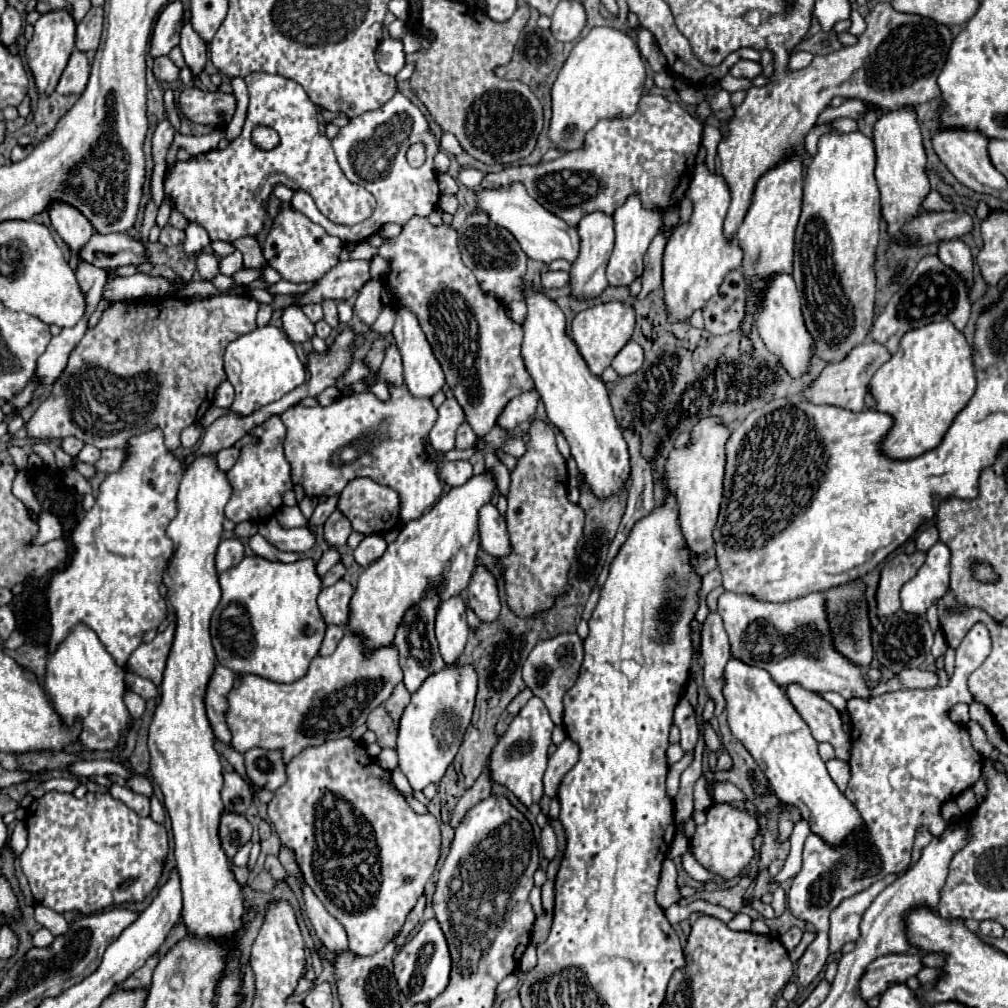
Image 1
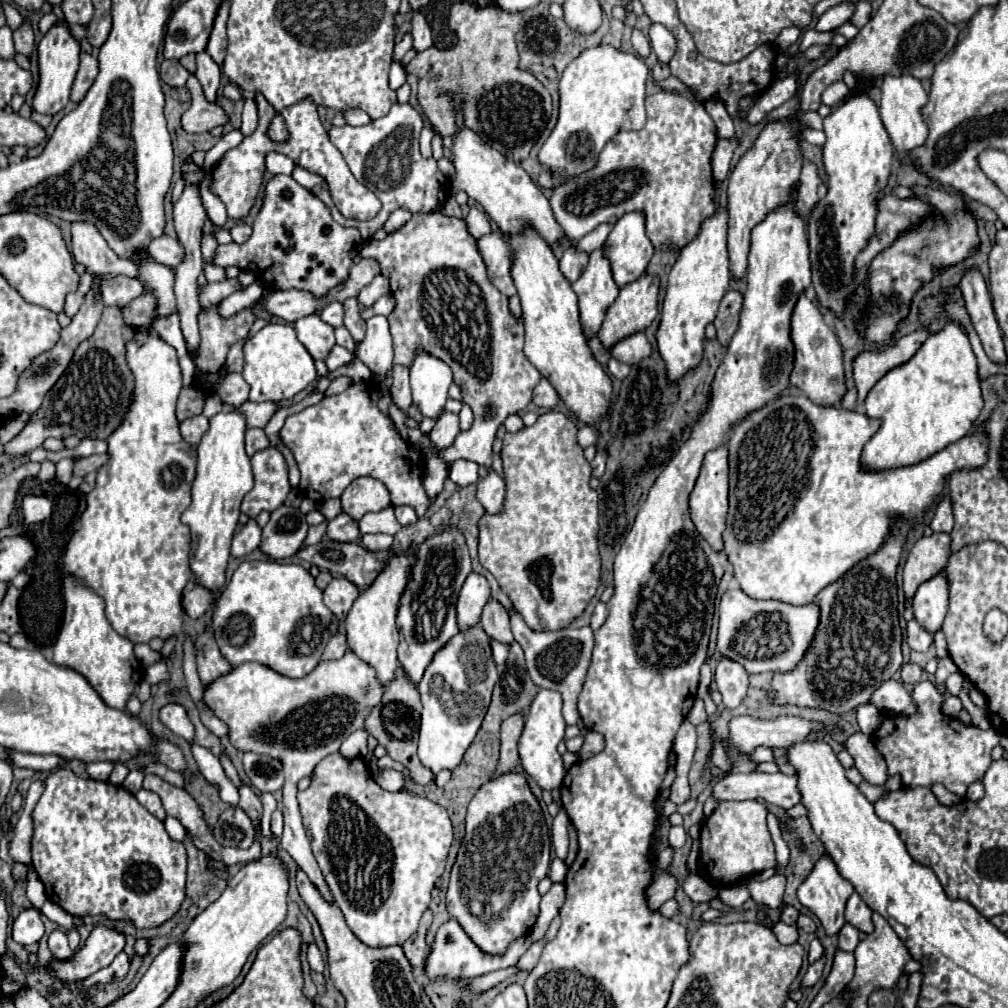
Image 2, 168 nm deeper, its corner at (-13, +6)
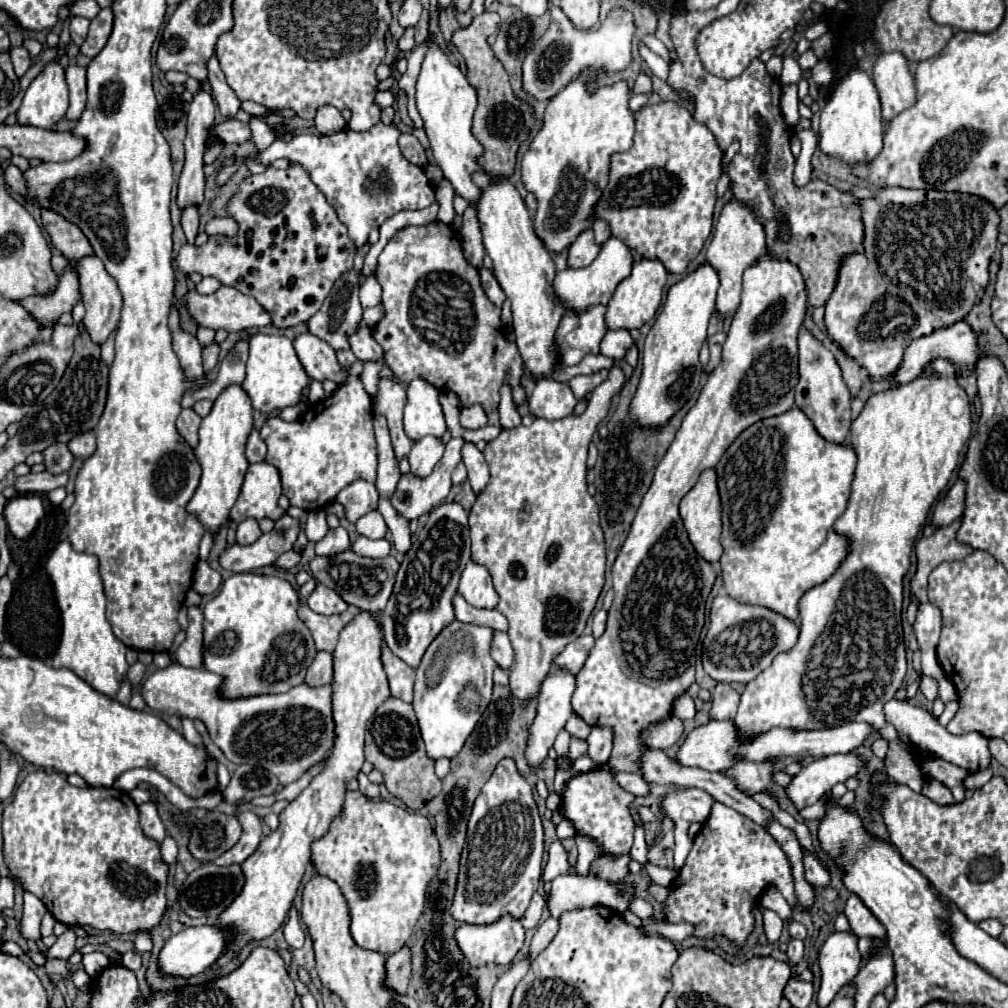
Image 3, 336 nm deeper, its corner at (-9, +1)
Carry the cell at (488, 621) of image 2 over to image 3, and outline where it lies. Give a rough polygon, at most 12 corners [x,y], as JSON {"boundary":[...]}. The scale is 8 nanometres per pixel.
{"boundary":[[494,633],[492,659],[508,671],[514,649],[506,633]]}

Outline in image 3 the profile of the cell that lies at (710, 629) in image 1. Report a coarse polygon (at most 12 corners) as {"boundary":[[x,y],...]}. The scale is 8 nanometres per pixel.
{"boundary":[[728,683],[712,693],[710,719],[732,721],[740,695]]}

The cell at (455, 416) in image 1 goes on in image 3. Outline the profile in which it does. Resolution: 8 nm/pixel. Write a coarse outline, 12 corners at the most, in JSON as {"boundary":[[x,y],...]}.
{"boundary":[[434,437],[416,441],[408,453],[410,475],[424,479],[444,455]]}

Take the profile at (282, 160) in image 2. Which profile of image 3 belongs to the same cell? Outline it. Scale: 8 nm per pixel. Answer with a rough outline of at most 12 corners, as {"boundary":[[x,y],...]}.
{"boundary":[[252,119],[252,143],[266,149],[276,141],[274,129]]}

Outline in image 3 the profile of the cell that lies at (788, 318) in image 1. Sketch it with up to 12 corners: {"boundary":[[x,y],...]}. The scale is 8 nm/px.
{"boundary":[[800,329],[796,407],[820,437],[848,439],[850,391],[834,355]]}

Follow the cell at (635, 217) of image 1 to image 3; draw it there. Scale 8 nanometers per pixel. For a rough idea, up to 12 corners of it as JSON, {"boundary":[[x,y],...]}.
{"boundary":[[610,237],[592,265],[564,269],[552,283],[566,311],[606,305],[632,259]]}

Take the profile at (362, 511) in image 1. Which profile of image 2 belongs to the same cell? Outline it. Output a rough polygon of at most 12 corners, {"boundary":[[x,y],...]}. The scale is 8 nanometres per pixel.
{"boundary":[[370,476],[356,478],[342,494],[354,520],[392,506],[388,488]]}

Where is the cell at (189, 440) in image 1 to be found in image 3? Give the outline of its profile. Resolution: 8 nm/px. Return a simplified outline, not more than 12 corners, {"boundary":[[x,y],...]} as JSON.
{"boundary":[[182,409],[176,427],[194,449],[202,417]]}

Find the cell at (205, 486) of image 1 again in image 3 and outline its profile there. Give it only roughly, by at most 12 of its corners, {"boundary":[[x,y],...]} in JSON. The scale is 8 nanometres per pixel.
{"boundary":[[228,385],[202,419],[200,485],[188,503],[208,531],[228,521],[248,469],[252,401]]}

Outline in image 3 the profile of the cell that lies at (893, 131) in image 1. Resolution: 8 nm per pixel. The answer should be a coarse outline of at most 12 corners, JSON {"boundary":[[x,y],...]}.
{"boundary":[[882,53],[874,83],[890,121],[916,101],[902,53]]}

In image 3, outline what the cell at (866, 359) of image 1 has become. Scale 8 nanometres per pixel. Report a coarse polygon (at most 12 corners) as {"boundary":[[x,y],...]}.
{"boundary":[[966,321],[912,341],[894,379],[932,375],[934,359],[968,377],[984,355]]}

